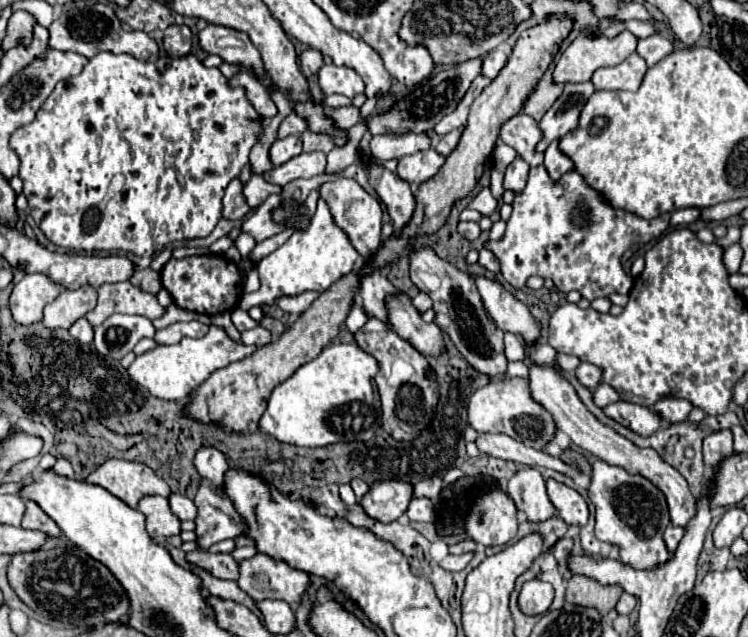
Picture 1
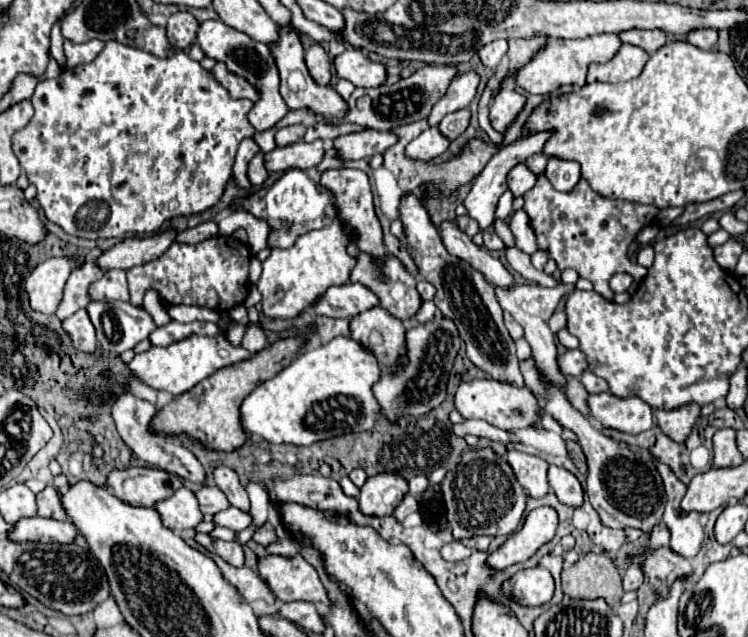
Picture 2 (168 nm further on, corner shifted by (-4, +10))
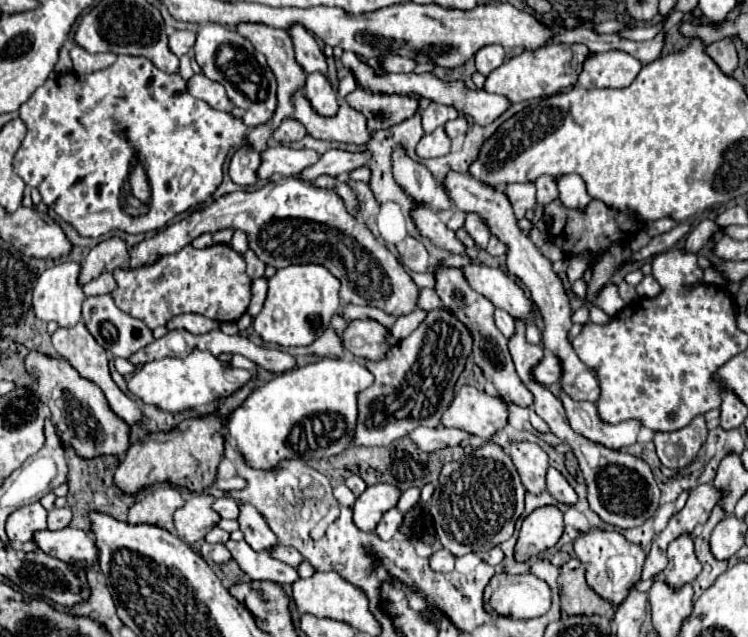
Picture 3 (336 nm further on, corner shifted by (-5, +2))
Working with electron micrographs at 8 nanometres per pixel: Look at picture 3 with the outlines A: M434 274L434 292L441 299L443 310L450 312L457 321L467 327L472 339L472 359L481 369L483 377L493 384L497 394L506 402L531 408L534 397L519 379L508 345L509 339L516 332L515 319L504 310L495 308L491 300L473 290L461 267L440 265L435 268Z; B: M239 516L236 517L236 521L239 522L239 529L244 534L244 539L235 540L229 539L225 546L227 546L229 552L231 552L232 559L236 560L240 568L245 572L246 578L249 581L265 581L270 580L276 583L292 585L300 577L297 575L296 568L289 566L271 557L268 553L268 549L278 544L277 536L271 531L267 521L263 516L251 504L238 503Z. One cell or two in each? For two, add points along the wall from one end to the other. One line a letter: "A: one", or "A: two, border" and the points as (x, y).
A: two, border (496, 308), (493, 311), (494, 324), (508, 339)
B: two, border (243, 539), (256, 550), (267, 551)

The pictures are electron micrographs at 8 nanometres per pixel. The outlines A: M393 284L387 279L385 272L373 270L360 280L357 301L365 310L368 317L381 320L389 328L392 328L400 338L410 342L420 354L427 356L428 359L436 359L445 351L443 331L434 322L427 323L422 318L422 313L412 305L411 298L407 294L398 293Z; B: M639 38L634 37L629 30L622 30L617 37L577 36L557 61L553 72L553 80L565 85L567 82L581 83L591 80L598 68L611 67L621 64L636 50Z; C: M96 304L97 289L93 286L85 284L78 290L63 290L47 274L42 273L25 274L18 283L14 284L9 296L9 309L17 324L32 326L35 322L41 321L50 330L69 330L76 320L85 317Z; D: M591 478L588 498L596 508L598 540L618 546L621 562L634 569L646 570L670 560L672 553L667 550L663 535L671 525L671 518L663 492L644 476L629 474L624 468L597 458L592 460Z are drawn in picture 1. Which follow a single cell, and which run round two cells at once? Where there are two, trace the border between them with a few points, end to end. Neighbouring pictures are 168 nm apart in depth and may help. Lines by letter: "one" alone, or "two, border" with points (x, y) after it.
A: two, border (397, 292), (391, 294), (386, 299), (389, 324)
B: one
C: two, border (63, 290), (42, 309), (41, 321)
D: one

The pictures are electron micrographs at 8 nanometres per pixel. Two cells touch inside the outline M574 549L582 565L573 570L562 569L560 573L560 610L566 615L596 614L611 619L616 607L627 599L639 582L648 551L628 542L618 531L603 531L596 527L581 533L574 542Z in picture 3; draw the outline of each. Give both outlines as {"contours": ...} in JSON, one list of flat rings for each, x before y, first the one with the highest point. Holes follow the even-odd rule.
{"contours":[[[596,527,581,533,574,542,574,549,578,560,584,565,589,586,599,596,613,602,615,607,620,606,627,599,630,591,634,590,648,555,648,551,643,550,640,545,628,542,620,532,603,531]],[[584,565,575,569,562,569,558,586,560,588,560,610,566,615,604,616,611,619,616,611,615,604,599,596,586,580]]]}

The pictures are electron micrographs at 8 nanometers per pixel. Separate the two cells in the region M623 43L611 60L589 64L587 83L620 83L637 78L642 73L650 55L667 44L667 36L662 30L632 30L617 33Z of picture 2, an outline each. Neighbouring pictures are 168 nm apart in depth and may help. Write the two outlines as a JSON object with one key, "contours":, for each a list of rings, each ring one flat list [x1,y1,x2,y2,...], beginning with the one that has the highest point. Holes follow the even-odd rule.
{"contours":[[[632,28,632,30,622,31,617,35,623,44,632,44,632,46,642,48,648,55,654,54,668,42,666,33,659,29,643,30]],[[622,43,616,55,608,62,589,64,587,83,620,83,632,80,640,76,648,59,650,55,642,48]]]}

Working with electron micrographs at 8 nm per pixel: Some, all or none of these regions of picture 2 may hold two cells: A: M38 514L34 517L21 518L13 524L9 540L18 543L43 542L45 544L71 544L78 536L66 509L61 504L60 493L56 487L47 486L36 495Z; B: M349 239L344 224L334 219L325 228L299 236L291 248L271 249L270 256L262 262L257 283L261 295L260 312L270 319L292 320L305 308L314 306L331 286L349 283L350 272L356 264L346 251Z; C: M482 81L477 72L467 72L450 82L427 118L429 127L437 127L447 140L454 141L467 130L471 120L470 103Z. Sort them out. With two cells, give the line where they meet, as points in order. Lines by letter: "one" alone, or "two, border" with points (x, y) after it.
A: two, border (37, 515), (59, 520), (68, 519)
B: one
C: two, border (468, 108), (463, 107), (449, 112), (438, 123), (438, 126)

